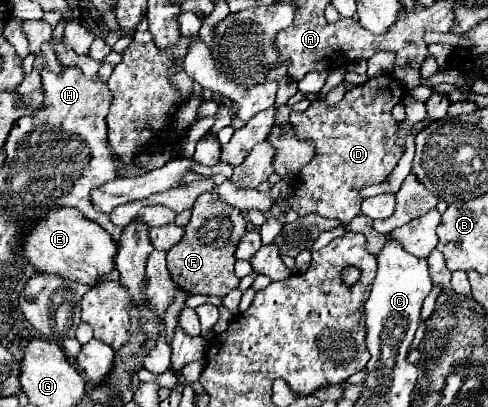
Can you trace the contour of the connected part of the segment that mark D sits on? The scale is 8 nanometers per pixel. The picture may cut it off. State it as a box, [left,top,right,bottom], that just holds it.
[287,74,405,226]

